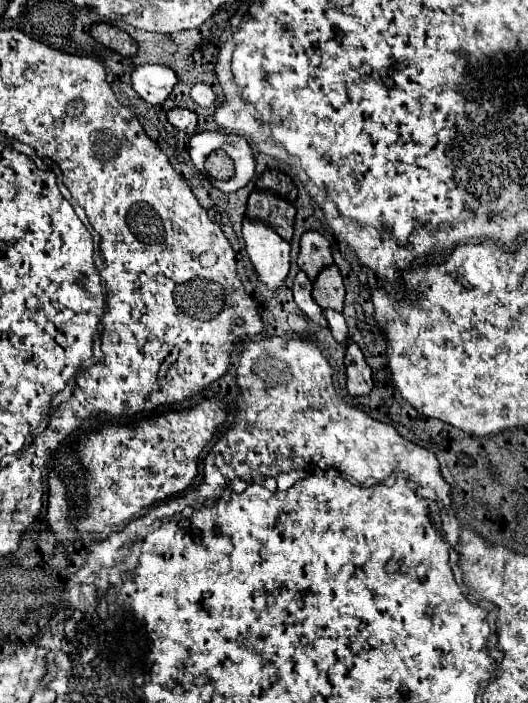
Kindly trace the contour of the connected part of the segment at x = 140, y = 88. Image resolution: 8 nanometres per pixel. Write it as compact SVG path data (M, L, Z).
M139 65L131 75L133 89L151 105L161 105L171 95L175 81L173 69L165 65Z

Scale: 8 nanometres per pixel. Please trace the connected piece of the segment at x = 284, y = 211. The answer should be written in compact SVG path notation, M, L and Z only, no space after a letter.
M253 191L247 201L247 217L255 221L263 221L285 241L291 241L293 237L295 207L273 193Z

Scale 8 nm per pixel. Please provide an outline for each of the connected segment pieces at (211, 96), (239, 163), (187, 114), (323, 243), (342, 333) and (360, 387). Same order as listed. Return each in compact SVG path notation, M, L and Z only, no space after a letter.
M197 83L193 89L191 89L191 99L199 105L199 107L211 107L215 103L215 93L211 91L211 87L203 85L203 83Z
M225 135L221 149L233 159L235 163L235 175L223 183L213 183L217 189L221 189L223 193L233 193L241 187L245 187L249 183L249 179L253 177L253 169L255 169L255 159L253 159L253 151L249 147L249 143L239 137L239 135Z
M171 109L167 113L167 119L175 129L185 131L185 133L195 133L195 127L197 127L195 111L191 111L191 109Z
M317 231L303 233L301 251L299 251L299 259L297 259L299 269L305 271L307 277L313 281L321 273L321 269L329 267L331 263L333 263L333 257L331 257L329 241Z
M327 309L327 311L325 311L325 317L327 317L327 321L329 321L329 329L331 329L333 337L335 337L341 345L347 345L347 323L345 323L343 315L337 313L337 311L333 311L333 309Z
M349 341L347 355L345 355L345 367L347 367L347 391L349 395L367 395L373 389L373 375L369 365L365 363L365 357L357 343Z

